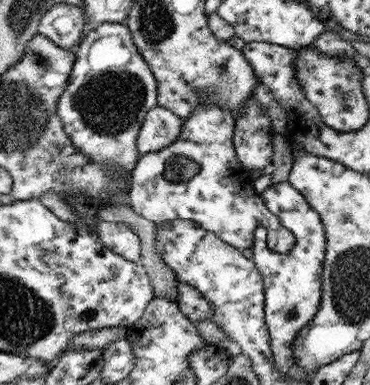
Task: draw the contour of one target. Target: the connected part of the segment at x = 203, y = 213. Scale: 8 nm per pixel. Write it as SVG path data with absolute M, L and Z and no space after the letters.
M206 101L188 115L183 132L170 146L149 152L132 169L129 207L138 215L157 224L158 229L172 220L191 220L198 228L214 232L236 249L252 249L254 232L262 226L268 231L267 243L280 254L292 251L295 238L281 220L254 192L250 170L236 160L232 144L232 111Z

